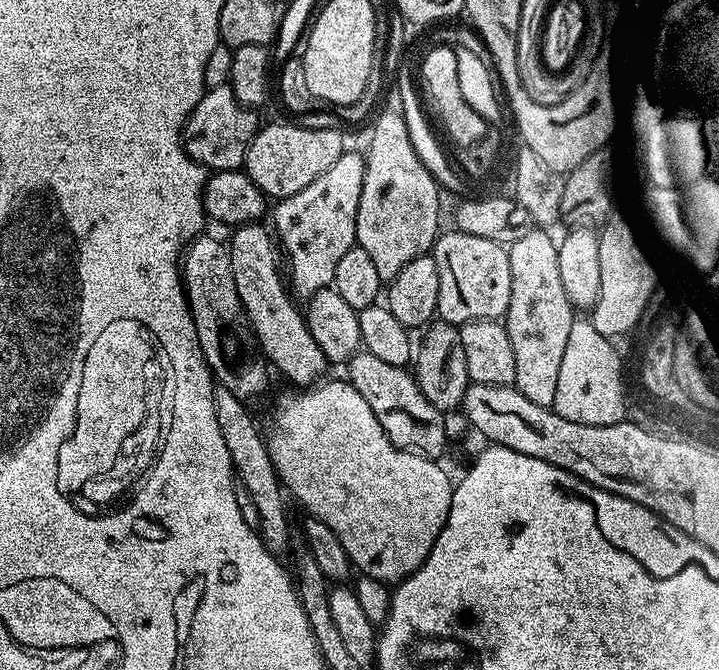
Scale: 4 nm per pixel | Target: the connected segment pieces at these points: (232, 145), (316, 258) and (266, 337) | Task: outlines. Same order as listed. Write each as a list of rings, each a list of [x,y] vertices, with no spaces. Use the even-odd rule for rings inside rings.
[[[228,84],[207,89],[188,115],[182,129],[186,137],[183,141],[185,154],[205,170],[212,172],[235,172],[243,169],[248,143],[256,137],[258,131],[255,114],[257,113],[251,107],[240,104]]]
[[[346,150],[334,166],[324,174],[318,174],[310,186],[298,190],[298,194],[283,197],[277,203],[280,205],[276,208],[274,232],[283,255],[284,252],[288,255],[288,264],[292,267],[290,288],[297,297],[307,298],[320,288],[329,287],[338,267],[338,258],[342,258],[346,250],[357,247],[356,218],[363,177],[363,155],[359,151]]]
[[[260,222],[239,225],[233,231],[236,233],[232,241],[227,241],[230,270],[234,270],[234,286],[238,286],[238,298],[242,298],[242,306],[265,361],[271,362],[274,368],[276,363],[277,370],[292,383],[289,385],[312,386],[325,375],[323,372],[330,368],[330,361],[322,354],[318,342],[314,342],[305,313],[292,305],[293,297],[285,281],[284,284],[280,281],[280,272],[276,269],[278,248],[273,233],[269,229],[268,233],[262,225]]]

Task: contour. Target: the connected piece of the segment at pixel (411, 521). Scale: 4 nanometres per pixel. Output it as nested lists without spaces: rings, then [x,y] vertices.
[[[340,379],[341,381],[327,380],[304,391],[288,390],[292,392],[277,398],[276,413],[272,416],[272,429],[266,432],[268,454],[272,459],[272,464],[276,467],[276,477],[290,493],[291,499],[293,496],[308,511],[307,515],[311,519],[320,520],[326,526],[330,526],[330,530],[334,530],[334,534],[338,538],[338,542],[342,542],[349,560],[357,569],[361,568],[359,571],[363,575],[369,576],[371,580],[382,580],[385,584],[392,586],[407,578],[414,570],[418,570],[418,566],[422,566],[426,554],[430,554],[430,550],[446,522],[446,514],[450,510],[454,480],[436,465],[439,463],[435,459],[392,445],[390,438],[386,438],[382,426],[378,426],[378,418],[374,418],[374,410],[370,410],[370,406],[366,406],[366,398],[362,398],[362,394],[358,394],[358,390],[354,390],[352,384],[343,379]]]

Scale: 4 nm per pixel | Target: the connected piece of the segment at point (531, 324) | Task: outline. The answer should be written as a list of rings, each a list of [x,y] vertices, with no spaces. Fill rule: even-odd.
[[[536,231],[540,232],[524,232],[512,245],[507,245],[510,302],[502,323],[508,331],[510,350],[514,350],[514,387],[530,402],[548,406],[556,396],[558,366],[574,323],[574,310],[558,282],[557,245],[544,233],[547,231]]]

